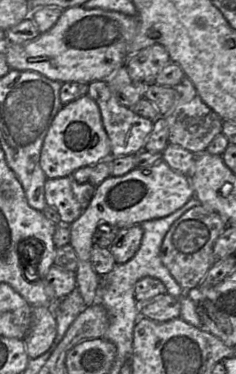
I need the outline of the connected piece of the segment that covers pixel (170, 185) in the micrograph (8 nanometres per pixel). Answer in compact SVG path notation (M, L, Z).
M163 160L149 167L135 168L122 176L110 176L96 186L86 210L69 225L70 244L78 258L76 287L86 307L93 305L98 299L100 284L100 276L94 271L91 263L91 249L96 230L101 225L121 229L166 217L183 207L192 197L194 191L189 177L171 169Z

